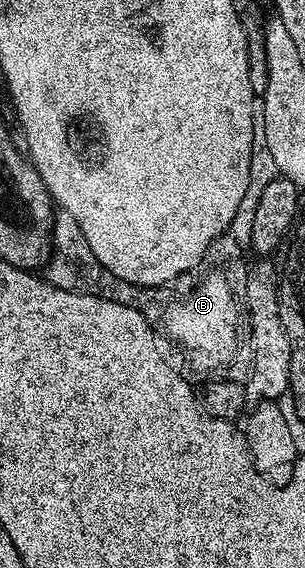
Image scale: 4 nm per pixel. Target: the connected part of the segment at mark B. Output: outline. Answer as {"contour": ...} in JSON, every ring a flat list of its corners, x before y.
{"contour":[[59,210,54,216,50,259,44,268,44,278,47,283,65,291,79,291,81,295,95,295,120,305,128,305,139,311,159,336,167,335,183,343,192,354,210,363,230,363,238,351,238,326,244,323,248,275,246,265,239,256,242,249,233,238,223,236,221,245,226,259,212,268,208,275,187,273,162,287,141,287,121,282,108,274,104,265,96,261,96,253,92,253,88,237,84,237,80,225,76,225,76,217]]}

